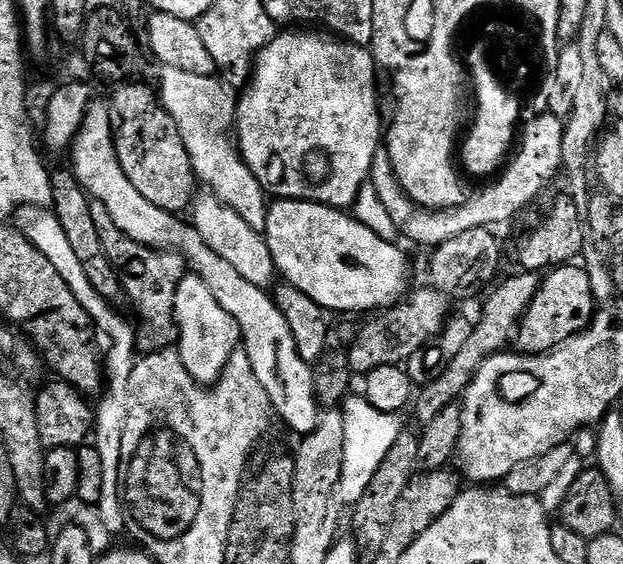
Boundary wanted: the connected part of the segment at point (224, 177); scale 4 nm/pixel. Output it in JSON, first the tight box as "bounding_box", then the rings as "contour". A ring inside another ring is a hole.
{"bounding_box":[158,64,270,233],"contour":[[[164,64],[160,72],[160,88],[158,95],[160,105],[168,111],[170,118],[174,118],[174,126],[178,126],[178,134],[182,134],[182,142],[188,151],[188,159],[192,161],[197,181],[213,192],[230,210],[234,210],[239,218],[246,222],[256,232],[263,233],[270,207],[269,197],[263,186],[254,178],[250,166],[240,156],[240,149],[234,139],[234,125],[236,122],[237,97],[233,89],[229,88],[223,79],[216,80],[215,75],[199,76],[190,74],[186,70],[178,70],[174,66]]]}

